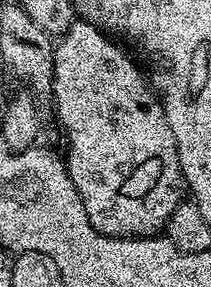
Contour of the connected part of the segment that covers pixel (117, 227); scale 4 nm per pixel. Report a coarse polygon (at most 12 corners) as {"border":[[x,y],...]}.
{"border":[[92,23],[52,51],[68,179],[107,238],[186,187],[145,71]]}

